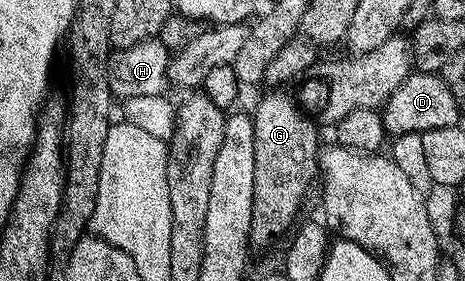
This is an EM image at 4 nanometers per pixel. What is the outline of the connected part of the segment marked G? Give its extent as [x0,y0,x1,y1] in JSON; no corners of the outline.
[250,91,322,249]

